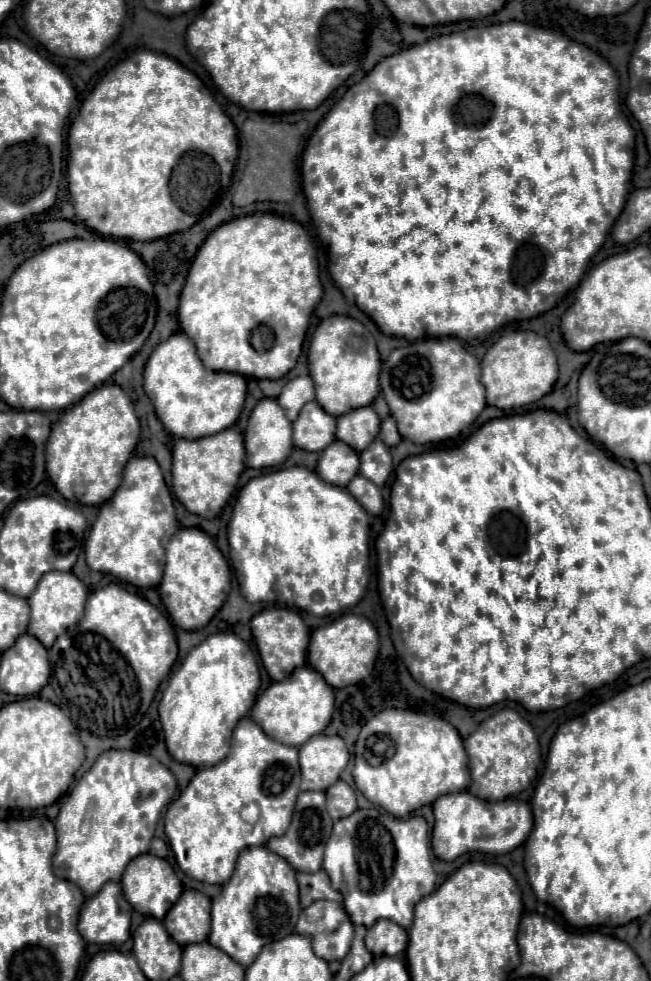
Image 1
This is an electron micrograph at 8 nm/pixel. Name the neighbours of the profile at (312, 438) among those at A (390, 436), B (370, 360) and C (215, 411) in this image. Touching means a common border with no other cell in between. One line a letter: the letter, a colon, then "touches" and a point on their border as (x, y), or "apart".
A: apart
B: touches (324, 409)
C: apart

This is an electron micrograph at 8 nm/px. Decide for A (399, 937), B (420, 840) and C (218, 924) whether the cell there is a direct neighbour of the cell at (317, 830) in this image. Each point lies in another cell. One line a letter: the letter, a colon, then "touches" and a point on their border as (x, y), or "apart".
A: apart
B: touches (325, 845)
C: touches (282, 857)

